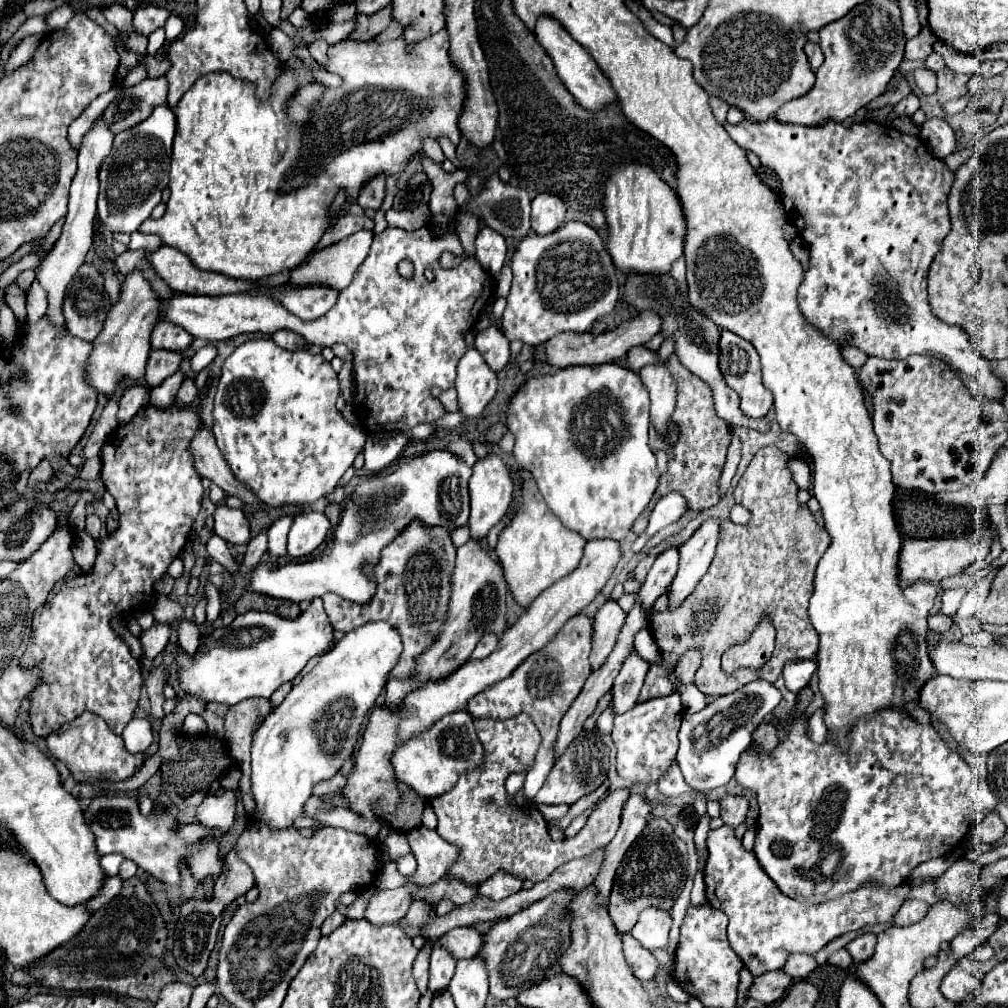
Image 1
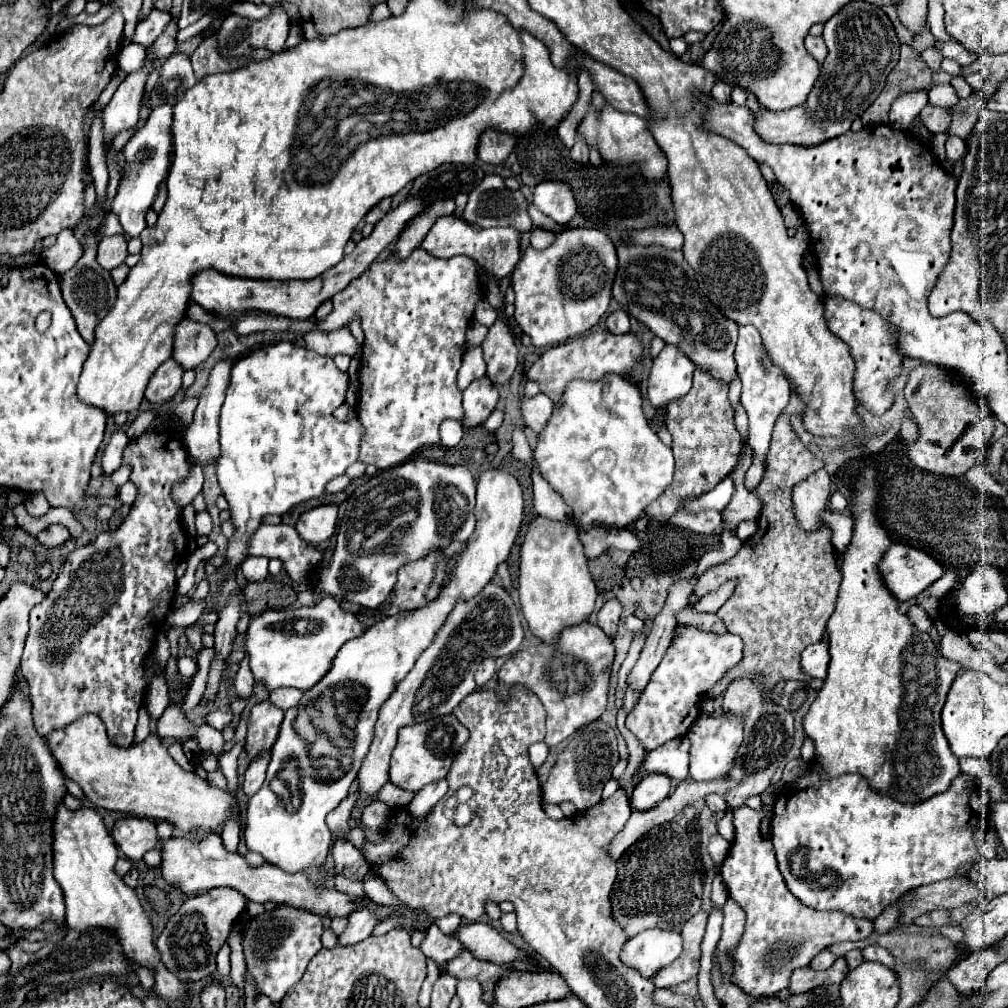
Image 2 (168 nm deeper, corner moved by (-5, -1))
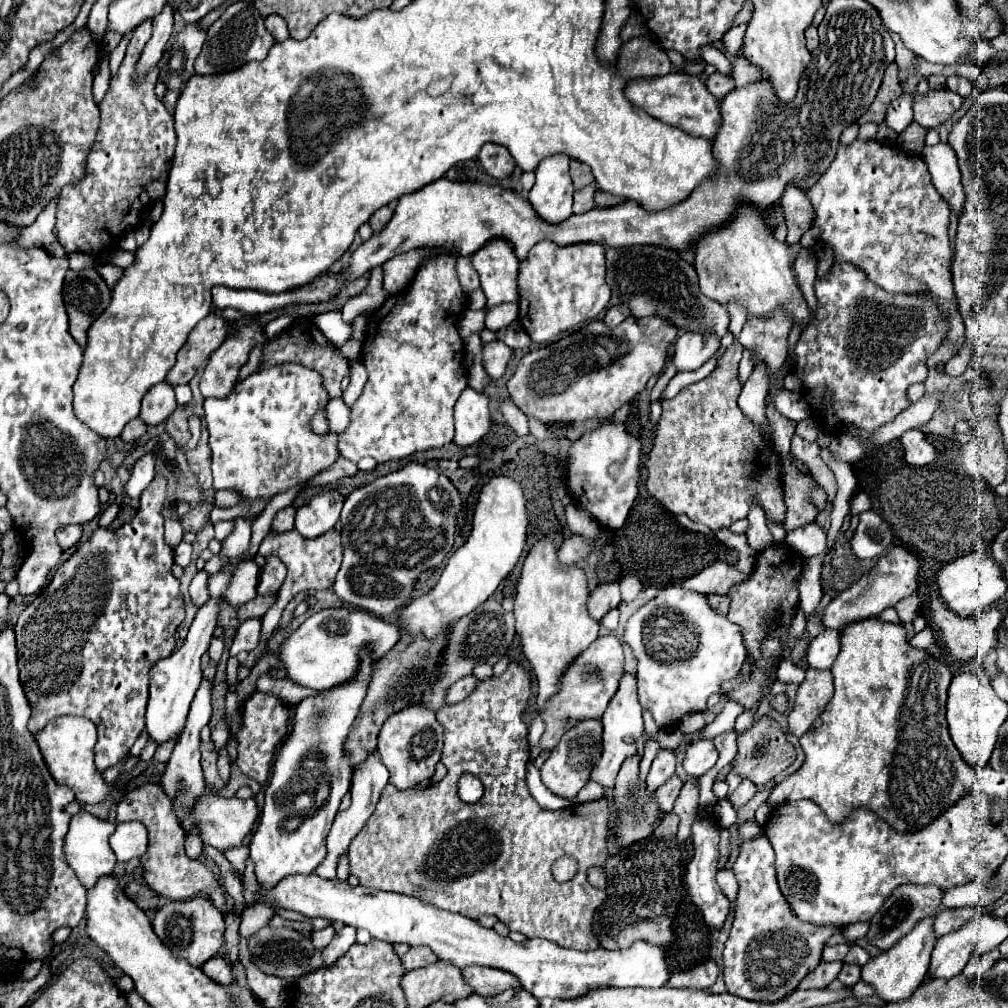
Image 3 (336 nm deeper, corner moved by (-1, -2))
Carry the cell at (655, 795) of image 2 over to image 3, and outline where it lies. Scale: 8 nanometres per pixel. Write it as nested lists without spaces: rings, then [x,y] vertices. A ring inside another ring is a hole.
[[[659,748],[653,764],[651,764],[651,770],[649,770],[649,776],[647,776],[647,788],[649,790],[655,790],[659,788],[661,784],[665,784],[669,780],[669,776],[675,774],[675,752],[667,750],[667,748]]]

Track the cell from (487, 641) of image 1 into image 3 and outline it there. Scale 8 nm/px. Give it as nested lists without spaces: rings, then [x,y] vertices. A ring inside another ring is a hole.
[[[465,676],[465,678],[459,678],[449,690],[447,690],[447,696],[445,696],[445,704],[459,704],[461,700],[465,700],[473,688],[477,686],[477,678],[475,676]]]

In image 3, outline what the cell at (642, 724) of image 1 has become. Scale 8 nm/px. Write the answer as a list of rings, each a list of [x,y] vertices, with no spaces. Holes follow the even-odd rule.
[[[669,586],[661,590],[655,598],[643,604],[625,626],[625,642],[631,646],[633,656],[637,658],[637,684],[639,684],[639,702],[647,708],[657,720],[659,728],[675,726],[681,716],[689,712],[705,712],[707,698],[721,690],[725,680],[737,676],[747,650],[743,644],[743,632],[737,624],[729,622],[725,616],[717,614],[709,606],[707,594],[687,590],[681,586]]]

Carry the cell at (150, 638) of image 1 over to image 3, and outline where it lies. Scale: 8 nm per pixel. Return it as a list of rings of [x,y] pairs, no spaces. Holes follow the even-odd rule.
[[[197,572],[197,576],[193,578],[193,582],[189,586],[189,594],[191,594],[195,606],[203,606],[209,600],[209,596],[207,596],[207,576],[209,576],[207,572]]]

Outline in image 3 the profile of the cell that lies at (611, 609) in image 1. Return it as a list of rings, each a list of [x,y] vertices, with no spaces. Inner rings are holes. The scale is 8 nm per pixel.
[[[607,582],[607,584],[599,584],[595,586],[595,590],[591,590],[589,600],[587,600],[587,608],[591,618],[603,618],[609,610],[617,608],[621,602],[621,594],[619,594],[619,584],[617,582]]]

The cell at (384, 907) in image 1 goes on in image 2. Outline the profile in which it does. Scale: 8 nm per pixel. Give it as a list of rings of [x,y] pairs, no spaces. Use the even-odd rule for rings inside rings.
[[[363,909],[353,911],[353,913],[349,915],[349,925],[347,925],[347,929],[339,935],[339,943],[341,943],[341,945],[359,943],[361,939],[369,937],[377,925],[379,925],[379,923],[375,923],[375,919],[371,919],[371,911],[363,911]]]

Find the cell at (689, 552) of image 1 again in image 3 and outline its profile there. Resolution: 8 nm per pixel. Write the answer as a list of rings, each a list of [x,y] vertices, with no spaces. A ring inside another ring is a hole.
[[[629,672],[623,674],[619,690],[613,696],[613,700],[609,702],[609,706],[601,718],[601,724],[603,724],[603,752],[591,772],[591,780],[599,782],[601,786],[613,788],[615,776],[617,776],[623,760],[637,752],[637,738],[643,734],[643,718],[641,718],[641,704],[639,704],[639,696],[637,696],[637,680]],[[627,736],[631,736],[635,742],[627,744],[625,742]]]

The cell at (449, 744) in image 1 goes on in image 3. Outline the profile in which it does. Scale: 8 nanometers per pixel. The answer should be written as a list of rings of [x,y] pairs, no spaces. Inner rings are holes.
[[[409,706],[401,712],[395,712],[391,718],[387,718],[377,740],[379,740],[377,752],[381,756],[381,762],[387,766],[391,774],[389,782],[397,790],[407,790],[433,776],[435,764],[441,758],[443,726],[437,722],[435,710],[423,706]]]

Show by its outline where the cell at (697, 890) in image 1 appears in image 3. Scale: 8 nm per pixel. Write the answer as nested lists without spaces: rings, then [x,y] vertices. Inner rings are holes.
[[[705,962],[705,964],[699,964],[691,970],[685,970],[685,972],[673,972],[667,986],[671,988],[691,988],[691,990],[707,990],[715,984],[719,976],[719,968],[715,962]]]

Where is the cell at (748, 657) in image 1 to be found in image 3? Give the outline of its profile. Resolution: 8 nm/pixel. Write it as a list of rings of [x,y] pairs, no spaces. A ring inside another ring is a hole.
[[[777,720],[755,722],[745,734],[737,736],[737,746],[739,746],[739,752],[733,760],[733,768],[741,774],[741,778],[749,778],[757,786],[773,780],[777,774],[781,774],[785,768],[789,768],[797,758],[795,748],[789,744],[785,734],[779,730]]]

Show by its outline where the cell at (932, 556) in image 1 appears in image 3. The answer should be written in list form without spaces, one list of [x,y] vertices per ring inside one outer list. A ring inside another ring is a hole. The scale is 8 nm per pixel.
[[[895,546],[883,558],[879,558],[877,566],[869,574],[865,574],[857,584],[853,584],[845,592],[841,592],[837,598],[833,598],[825,606],[821,622],[825,628],[841,630],[843,626],[849,626],[853,622],[875,618],[885,608],[895,606],[901,598],[917,592],[917,586],[919,586],[917,582],[919,582],[919,562],[907,550]]]

